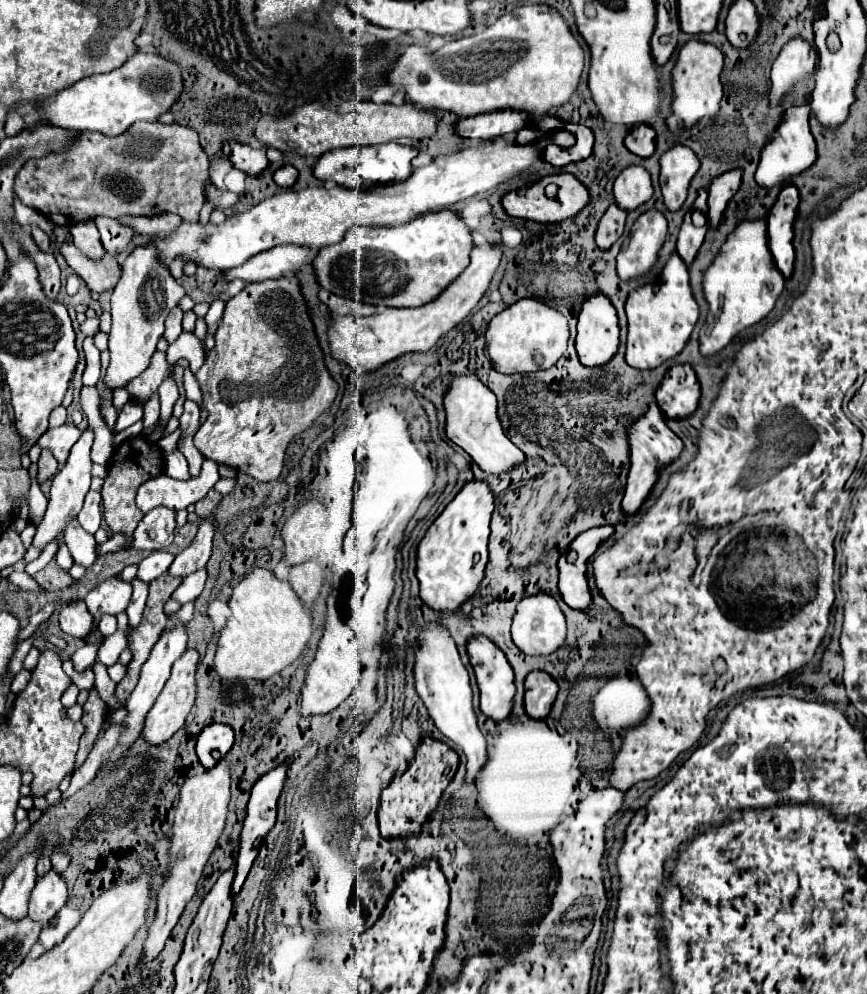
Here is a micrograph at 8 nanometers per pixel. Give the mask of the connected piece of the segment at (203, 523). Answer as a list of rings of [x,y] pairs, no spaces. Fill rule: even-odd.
[[[189,514],[189,522],[197,522],[199,524],[199,532],[195,536],[195,540],[191,542],[189,548],[185,548],[179,556],[175,556],[169,574],[171,576],[189,576],[201,568],[205,568],[207,560],[211,558],[211,546],[213,546],[213,534],[215,534],[215,526],[211,524],[211,520],[199,516],[199,514]]]

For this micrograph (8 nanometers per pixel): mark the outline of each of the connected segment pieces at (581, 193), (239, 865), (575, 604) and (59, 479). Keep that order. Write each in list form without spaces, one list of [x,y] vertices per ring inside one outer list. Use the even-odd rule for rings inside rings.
[[[567,172],[545,176],[543,180],[535,182],[529,188],[509,192],[503,196],[503,208],[509,216],[517,216],[517,218],[525,218],[525,220],[541,222],[541,224],[559,224],[563,220],[573,220],[589,202],[591,202],[591,196],[589,196],[589,190],[585,188],[585,184],[581,184],[581,180],[577,180],[577,176],[567,174]],[[551,182],[559,184],[557,200],[547,200],[547,196],[545,196],[545,186]]]
[[[287,760],[285,764],[279,764],[277,768],[273,768],[271,772],[267,772],[265,776],[261,776],[253,790],[251,790],[251,798],[249,798],[249,804],[247,804],[247,816],[245,816],[245,822],[243,822],[243,832],[241,832],[241,850],[239,850],[239,858],[235,862],[235,868],[237,868],[237,874],[235,874],[235,880],[233,880],[233,892],[237,894],[251,870],[251,864],[253,860],[257,858],[259,854],[259,846],[263,844],[267,832],[275,826],[277,822],[277,802],[279,802],[279,796],[283,792],[283,786],[285,786],[285,780],[287,780],[287,772],[291,768],[291,760]]]
[[[599,526],[579,534],[569,552],[559,560],[559,590],[571,608],[587,610],[593,604],[589,588],[589,560],[597,554],[599,546],[613,536],[613,532],[613,526]]]
[[[85,430],[79,438],[79,442],[71,448],[71,454],[69,454],[69,460],[65,464],[65,468],[61,468],[55,476],[53,476],[53,484],[51,484],[51,496],[49,496],[49,508],[45,512],[45,518],[43,522],[37,526],[37,534],[33,538],[33,546],[37,548],[45,548],[51,540],[55,540],[63,530],[65,530],[65,524],[69,524],[69,520],[77,518],[81,506],[83,506],[83,500],[85,500],[85,494],[89,492],[89,486],[91,486],[91,458],[89,458],[89,450],[91,450],[91,444],[93,444],[93,432],[91,430]]]

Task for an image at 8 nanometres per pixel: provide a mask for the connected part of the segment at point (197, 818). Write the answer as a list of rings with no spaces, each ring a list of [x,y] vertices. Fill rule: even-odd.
[[[221,760],[221,764],[213,766],[211,770],[201,770],[199,774],[185,780],[181,792],[179,792],[179,806],[175,812],[175,822],[171,828],[171,874],[165,878],[165,884],[157,890],[157,916],[149,930],[149,938],[143,946],[147,958],[155,958],[173,926],[177,924],[179,916],[183,914],[187,902],[193,898],[197,882],[203,874],[203,868],[211,856],[211,852],[217,846],[217,840],[225,828],[227,820],[227,808],[231,802],[231,764],[229,760]]]

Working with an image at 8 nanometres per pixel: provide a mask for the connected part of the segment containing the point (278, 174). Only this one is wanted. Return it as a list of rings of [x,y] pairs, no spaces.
[[[281,166],[279,170],[275,170],[275,184],[281,188],[291,188],[297,182],[297,168],[293,166]]]

